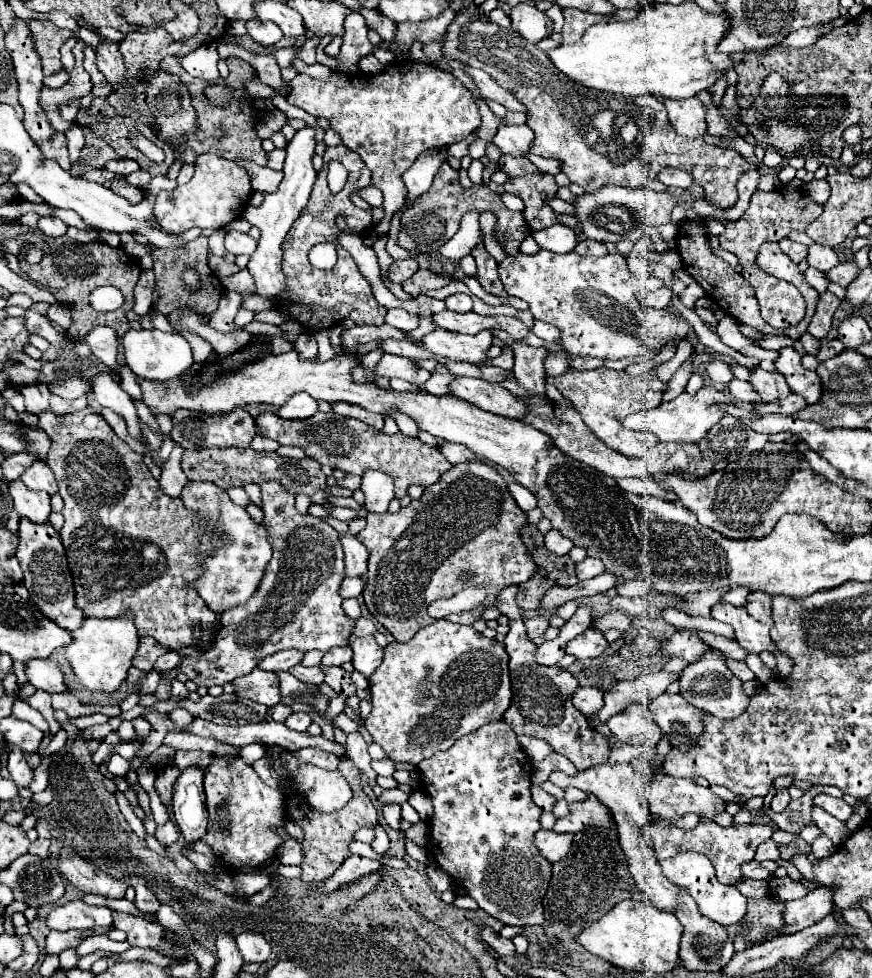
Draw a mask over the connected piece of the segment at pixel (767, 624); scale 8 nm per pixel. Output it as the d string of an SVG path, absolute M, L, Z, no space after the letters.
M751 592L747 596L747 604L743 608L735 608L735 606L725 606L725 604L715 604L713 610L711 610L711 618L719 620L719 622L725 622L725 624L731 624L735 628L735 634L737 634L737 642L741 648L745 648L747 652L771 652L777 660L777 666L775 666L775 676L777 678L787 678L787 674L791 674L791 658L787 654L783 654L781 650L775 648L771 636L769 636L769 630L773 626L773 618L771 618L771 596L769 594L763 594L763 592Z

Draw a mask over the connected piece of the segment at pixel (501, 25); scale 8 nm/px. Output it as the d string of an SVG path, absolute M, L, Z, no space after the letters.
M471 4L467 10L459 10L459 18L447 26L447 34L441 42L443 56L447 60L459 60L467 66L481 68L491 74L499 86L509 88L519 102L523 102L529 110L527 126L535 132L535 142L531 152L543 158L555 158L563 166L563 174L581 188L599 190L603 186L627 186L627 188L645 188L649 182L657 180L663 168L681 168L693 176L693 180L705 190L705 200L719 208L733 208L737 202L737 178L747 170L757 170L759 166L743 158L735 150L723 150L717 146L705 144L703 138L689 140L675 132L675 128L667 120L667 110L663 102L655 96L639 96L627 98L623 94L607 94L599 90L587 90L579 86L579 82L571 82L563 72L555 70L551 58L545 52L537 50L535 44L527 42L519 32L511 28L509 16L495 8L489 14L483 14L479 6Z

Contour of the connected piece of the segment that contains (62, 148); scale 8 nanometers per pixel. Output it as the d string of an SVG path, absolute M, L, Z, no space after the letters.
M55 132L55 138L51 138L51 142L39 142L39 150L43 152L45 158L51 158L61 168L71 170L71 162L69 162L69 156L67 156L67 138L65 138L65 134Z

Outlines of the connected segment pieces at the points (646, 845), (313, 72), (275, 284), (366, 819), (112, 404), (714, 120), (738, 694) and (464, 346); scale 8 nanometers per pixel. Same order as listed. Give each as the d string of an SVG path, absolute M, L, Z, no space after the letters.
M601 764L601 766L589 768L585 772L579 772L575 776L564 778L563 784L565 786L575 786L579 790L595 794L611 810L613 820L617 824L617 832L619 832L619 844L623 846L623 852L625 852L625 856L629 860L631 876L635 878L639 888L645 892L645 896L651 900L651 904L657 910L675 912L675 906L679 906L679 896L677 896L679 890L677 890L677 886L673 882L669 882L663 876L651 842L641 834L641 828L649 822L649 810L645 808L645 798L641 798L641 794L633 786L633 768L631 768L631 764L615 764L615 766Z
M293 60L293 68L297 72L301 72L301 74L309 74L309 76L313 76L317 80L327 80L333 74L333 70L327 66L322 64L308 65L305 62L301 62L301 60Z
M303 128L299 132L295 132L295 138L289 142L287 146L287 160L285 160L285 168L283 168L283 182L279 184L279 190L273 194L265 196L265 202L255 208L249 206L243 212L243 218L251 224L257 226L261 230L261 238L257 244L255 254L249 260L249 272L255 278L255 284L259 288L259 294L265 298L275 298L277 294L281 294L285 290L285 276L281 272L281 244L289 232L289 228L293 226L293 222L299 218L303 206L307 206L309 194L311 194L311 186L317 178L317 172L313 168L313 154L315 154L315 130L313 128Z
M341 758L339 770L341 770L343 778L349 782L349 786L353 788L353 798L347 802L347 806L343 806L335 814L319 814L313 806L307 806L307 802L303 802L301 794L295 794L295 792L285 794L287 818L293 820L305 834L303 840L299 840L299 844L303 846L303 854L305 854L303 864L301 864L301 870L303 870L301 880L303 882L321 882L321 880L331 878L333 872L347 860L349 842L353 840L355 830L357 828L375 828L377 826L377 810L371 804L369 796L361 788L359 768L349 758Z
M97 374L91 380L91 386L93 386L93 398L103 408L111 408L113 412L125 416L129 432L133 436L139 436L139 416L131 396L109 374Z
M703 90L703 92L699 92L697 96L701 98L701 102L703 102L704 106L707 108L706 120L708 132L712 136L727 136L729 138L736 136L726 120L721 116L718 108L712 104L711 94L709 94L707 90Z
M709 650L699 662L689 664L683 670L683 676L679 680L679 686L681 686L683 698L687 698L693 706L697 706L701 710L707 710L709 714L713 714L717 718L733 720L739 714L743 714L743 710L747 708L749 696L745 694L745 690L741 686L743 682L733 676L733 672L727 668L727 664L725 664L723 658L725 656L719 650Z
M435 328L431 334L423 338L423 348L445 356L449 360L483 364L487 360L487 352L493 346L493 332L485 330L475 336L465 336L457 332L449 332L443 328Z

